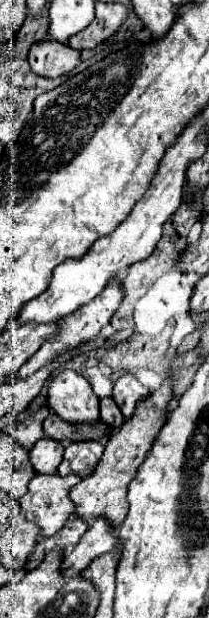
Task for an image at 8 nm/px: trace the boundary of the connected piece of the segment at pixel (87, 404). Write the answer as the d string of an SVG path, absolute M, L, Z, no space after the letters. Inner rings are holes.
M69 369L59 371L49 383L47 405L71 423L93 423L99 419L99 397L83 375Z

